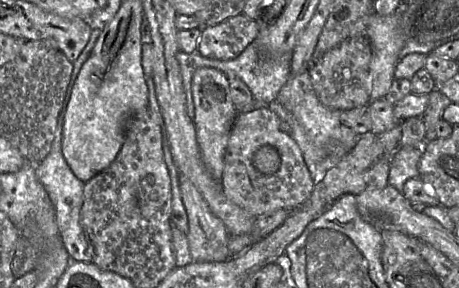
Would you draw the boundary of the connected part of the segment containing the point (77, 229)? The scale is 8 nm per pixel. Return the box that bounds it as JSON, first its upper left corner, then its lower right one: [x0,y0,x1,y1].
[35,28,102,263]

